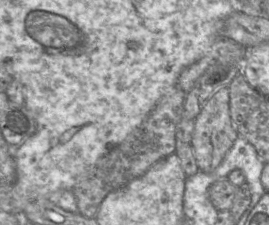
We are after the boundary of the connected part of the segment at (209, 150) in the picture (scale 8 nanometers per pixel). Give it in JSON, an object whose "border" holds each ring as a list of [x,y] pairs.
{"border":[[[223,87],[206,102],[194,119],[191,147],[200,171],[214,171],[239,136],[230,116],[229,89]]]}

